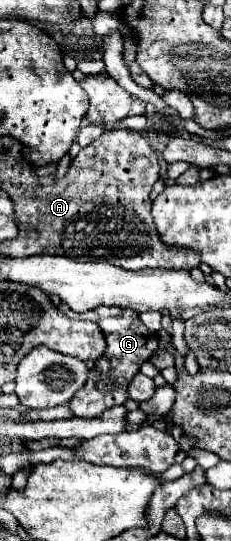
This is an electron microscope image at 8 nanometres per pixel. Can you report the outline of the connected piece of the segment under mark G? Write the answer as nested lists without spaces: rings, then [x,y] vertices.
[[[99,306],[91,312],[81,314],[79,318],[95,320],[107,338],[107,350],[91,368],[91,374],[89,374],[85,386],[79,388],[77,394],[73,396],[73,400],[69,402],[69,410],[75,418],[91,420],[95,416],[101,416],[101,412],[105,412],[105,408],[113,408],[113,406],[125,404],[129,400],[129,396],[127,396],[129,380],[139,372],[139,366],[143,362],[147,362],[151,358],[151,354],[157,350],[159,340],[157,340],[155,332],[147,330],[147,326],[141,322],[137,312],[129,312],[123,308]]]

